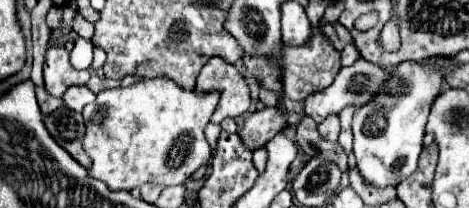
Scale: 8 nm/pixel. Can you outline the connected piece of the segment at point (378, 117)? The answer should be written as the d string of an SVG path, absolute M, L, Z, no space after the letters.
M403 61L391 71L391 79L385 83L379 95L371 103L355 111L353 153L357 159L357 169L369 185L379 189L397 187L417 169L429 107L441 91L441 79L443 73L435 65Z

